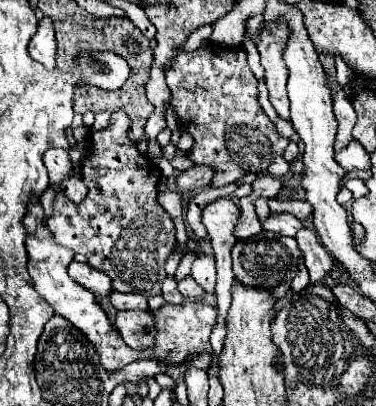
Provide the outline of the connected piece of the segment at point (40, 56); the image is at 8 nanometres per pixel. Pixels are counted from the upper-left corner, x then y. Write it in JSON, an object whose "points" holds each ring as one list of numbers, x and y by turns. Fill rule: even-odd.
{"points":[[44,17,38,25,38,33,32,37,28,51,32,55,32,59,36,59,38,63,42,63,46,69,54,69,56,67,56,39,54,39,54,27,52,27,52,19]]}

